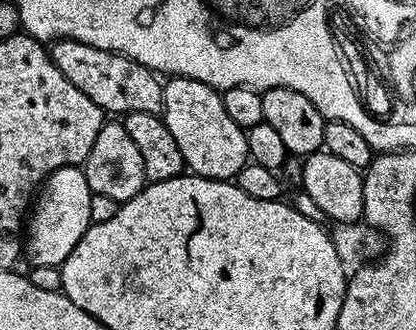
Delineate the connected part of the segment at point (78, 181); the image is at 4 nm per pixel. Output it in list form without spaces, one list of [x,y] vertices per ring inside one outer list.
[[[81,167],[58,168],[46,179],[31,203],[22,234],[22,254],[25,259],[29,258],[32,266],[60,267],[66,256],[74,252],[78,240],[82,240],[93,223],[90,216],[92,195]]]

